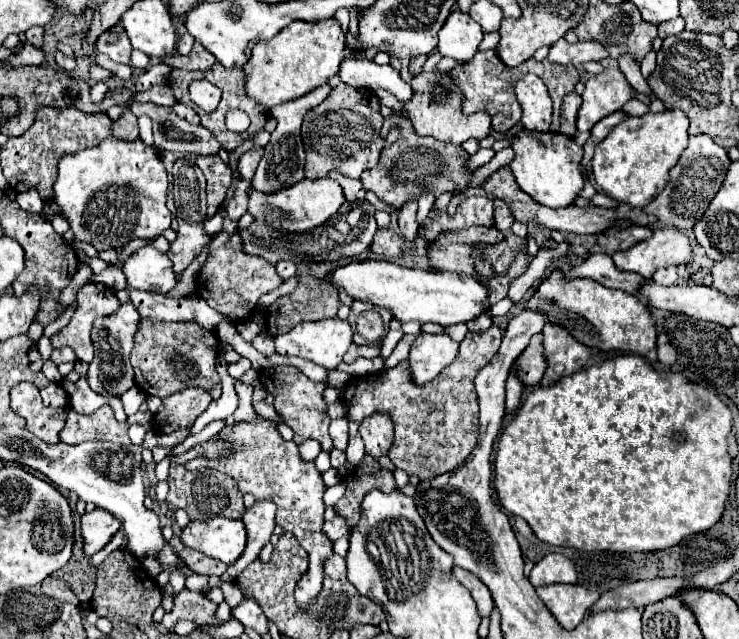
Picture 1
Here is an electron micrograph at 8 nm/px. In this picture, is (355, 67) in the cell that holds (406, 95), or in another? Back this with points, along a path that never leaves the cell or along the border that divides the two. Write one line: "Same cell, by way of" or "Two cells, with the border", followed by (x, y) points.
Same cell, by way of (381, 78)

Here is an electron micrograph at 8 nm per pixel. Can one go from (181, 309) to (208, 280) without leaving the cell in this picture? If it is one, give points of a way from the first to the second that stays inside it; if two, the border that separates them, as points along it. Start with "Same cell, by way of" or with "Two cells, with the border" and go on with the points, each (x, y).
Two cells, with the border (196, 294), (202, 296), (214, 310), (224, 314), (224, 316), (228, 316), (228, 318)

